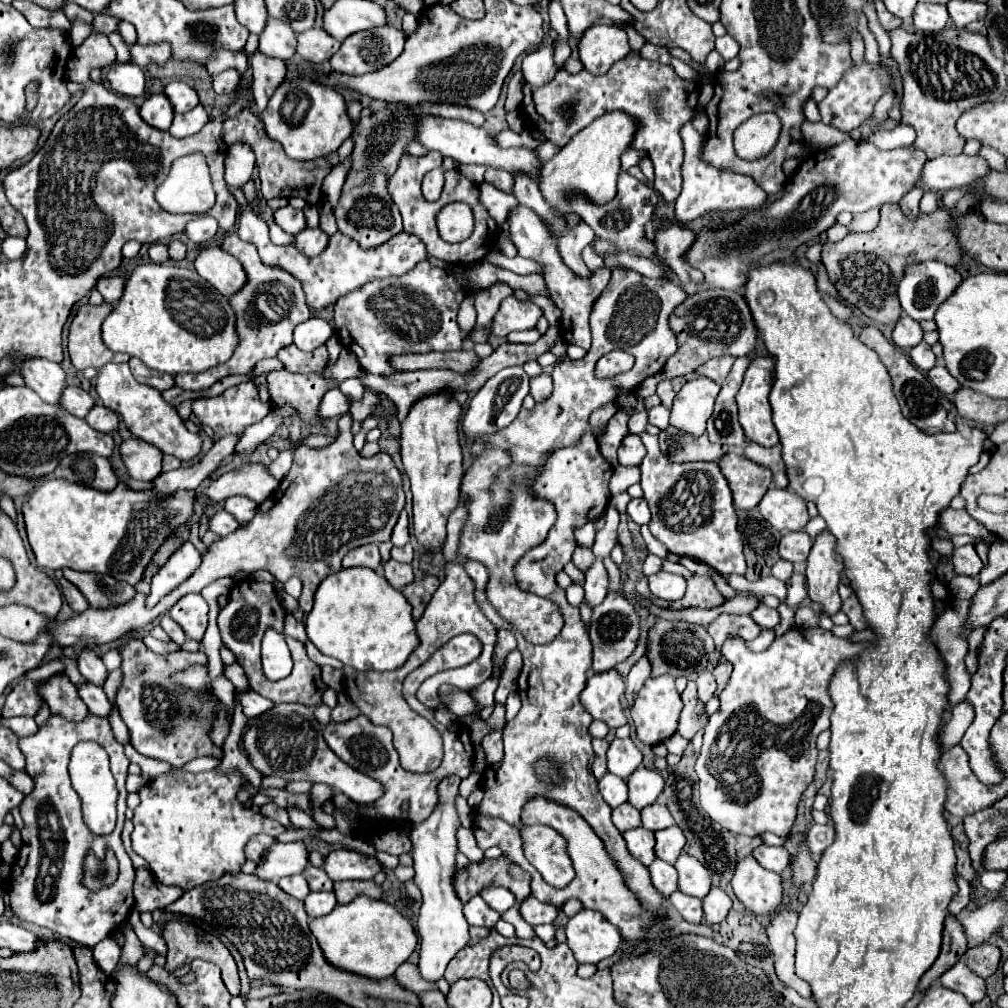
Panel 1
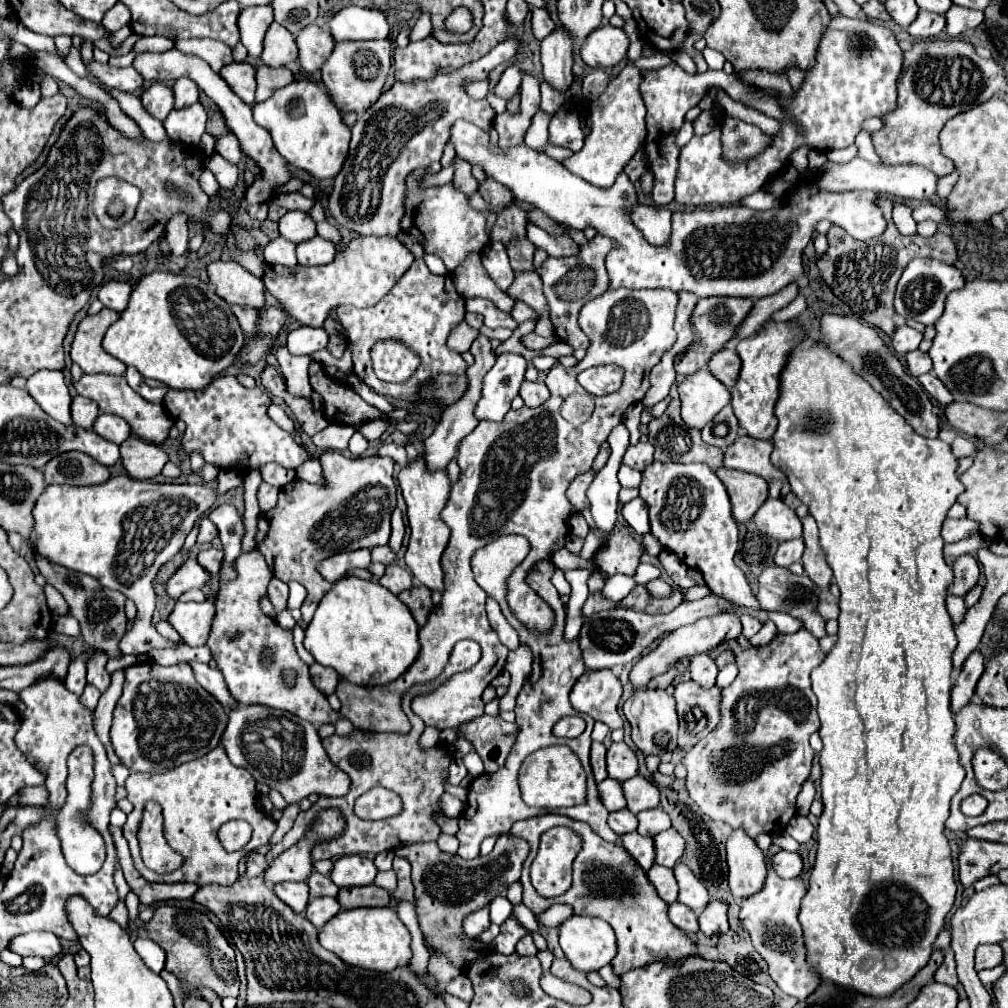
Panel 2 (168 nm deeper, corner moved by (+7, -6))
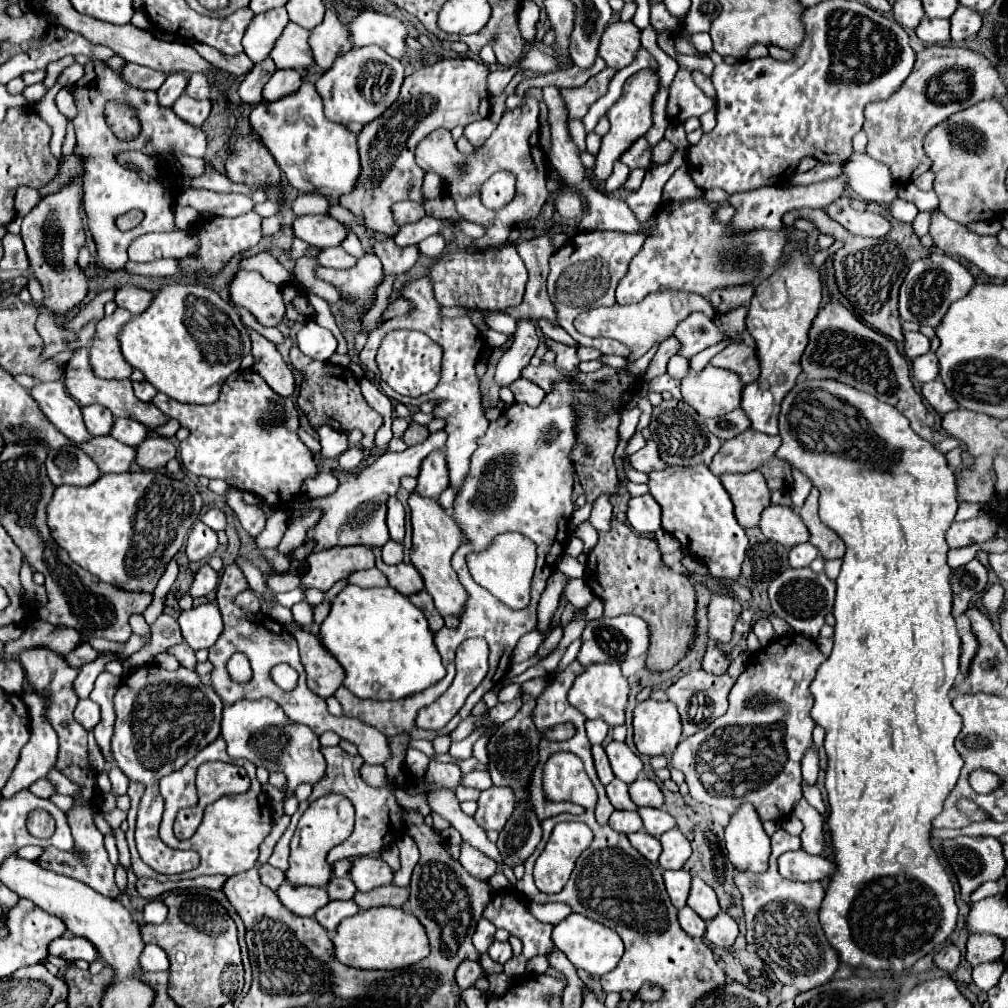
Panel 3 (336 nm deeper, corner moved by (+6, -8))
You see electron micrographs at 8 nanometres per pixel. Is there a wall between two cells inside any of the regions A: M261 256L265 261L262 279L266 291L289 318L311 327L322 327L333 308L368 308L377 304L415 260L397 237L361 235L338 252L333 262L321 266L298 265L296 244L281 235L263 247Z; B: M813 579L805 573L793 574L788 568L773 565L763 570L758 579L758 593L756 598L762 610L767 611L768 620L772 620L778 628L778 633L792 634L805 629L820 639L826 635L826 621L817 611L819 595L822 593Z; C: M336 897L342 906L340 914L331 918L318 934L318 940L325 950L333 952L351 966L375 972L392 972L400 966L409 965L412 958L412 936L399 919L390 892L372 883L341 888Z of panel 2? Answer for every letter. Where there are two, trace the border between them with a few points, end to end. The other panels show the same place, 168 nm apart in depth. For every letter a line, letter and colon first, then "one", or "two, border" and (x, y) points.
A: two, border (265, 262), (286, 266), (298, 265)
B: two, border (767, 611), (775, 610), (788, 613), (796, 617), (803, 628)
C: two, border (392, 904), (367, 906), (342, 909)

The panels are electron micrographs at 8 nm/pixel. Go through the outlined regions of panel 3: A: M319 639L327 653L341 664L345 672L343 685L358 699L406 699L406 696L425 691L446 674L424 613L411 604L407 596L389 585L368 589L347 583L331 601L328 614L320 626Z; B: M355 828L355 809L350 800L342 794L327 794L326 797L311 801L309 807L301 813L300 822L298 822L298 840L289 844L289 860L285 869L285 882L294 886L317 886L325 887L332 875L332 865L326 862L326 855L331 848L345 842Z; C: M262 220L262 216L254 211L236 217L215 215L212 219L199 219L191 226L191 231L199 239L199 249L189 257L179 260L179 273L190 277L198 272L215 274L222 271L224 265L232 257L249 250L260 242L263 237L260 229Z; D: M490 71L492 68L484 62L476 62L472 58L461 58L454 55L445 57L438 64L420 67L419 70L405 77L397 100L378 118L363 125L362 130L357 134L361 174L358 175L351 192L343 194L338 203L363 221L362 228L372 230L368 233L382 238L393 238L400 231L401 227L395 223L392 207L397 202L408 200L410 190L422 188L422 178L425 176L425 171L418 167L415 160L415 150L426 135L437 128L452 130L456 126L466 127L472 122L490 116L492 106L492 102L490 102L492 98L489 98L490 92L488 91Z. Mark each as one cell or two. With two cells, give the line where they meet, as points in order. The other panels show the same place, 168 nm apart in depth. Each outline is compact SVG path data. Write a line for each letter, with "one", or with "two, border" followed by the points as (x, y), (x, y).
A: one
B: one
C: one
D: one

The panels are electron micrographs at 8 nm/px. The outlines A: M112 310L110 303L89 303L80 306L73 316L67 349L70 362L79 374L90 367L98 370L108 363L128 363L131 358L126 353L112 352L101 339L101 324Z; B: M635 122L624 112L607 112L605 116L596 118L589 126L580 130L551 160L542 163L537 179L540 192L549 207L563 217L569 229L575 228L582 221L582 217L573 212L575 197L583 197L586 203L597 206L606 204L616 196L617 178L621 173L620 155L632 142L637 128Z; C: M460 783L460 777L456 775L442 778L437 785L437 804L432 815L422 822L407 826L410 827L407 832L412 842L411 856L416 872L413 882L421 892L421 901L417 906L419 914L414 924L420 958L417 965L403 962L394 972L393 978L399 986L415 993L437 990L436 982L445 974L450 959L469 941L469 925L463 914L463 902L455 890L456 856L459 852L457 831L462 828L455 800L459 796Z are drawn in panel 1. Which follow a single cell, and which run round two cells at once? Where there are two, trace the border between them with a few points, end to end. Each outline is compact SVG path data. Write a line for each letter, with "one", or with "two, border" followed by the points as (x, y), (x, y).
A: one
B: one
C: two, border (417, 965), (419, 975), (428, 982), (435, 983)

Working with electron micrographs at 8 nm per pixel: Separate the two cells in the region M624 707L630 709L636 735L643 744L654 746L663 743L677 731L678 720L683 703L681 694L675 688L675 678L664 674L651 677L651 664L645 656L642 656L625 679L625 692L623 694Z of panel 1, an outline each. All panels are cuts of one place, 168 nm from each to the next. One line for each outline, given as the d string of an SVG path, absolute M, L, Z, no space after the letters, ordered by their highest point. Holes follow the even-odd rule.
M642 656L625 679L625 692L623 694L623 702L625 708L631 708L634 705L635 696L641 690L646 679L651 677L651 664L645 656Z
M664 674L658 677L649 677L642 685L638 695L635 696L634 705L629 708L636 735L643 744L654 746L663 743L677 731L678 720L683 703L681 694L675 688L675 678Z

